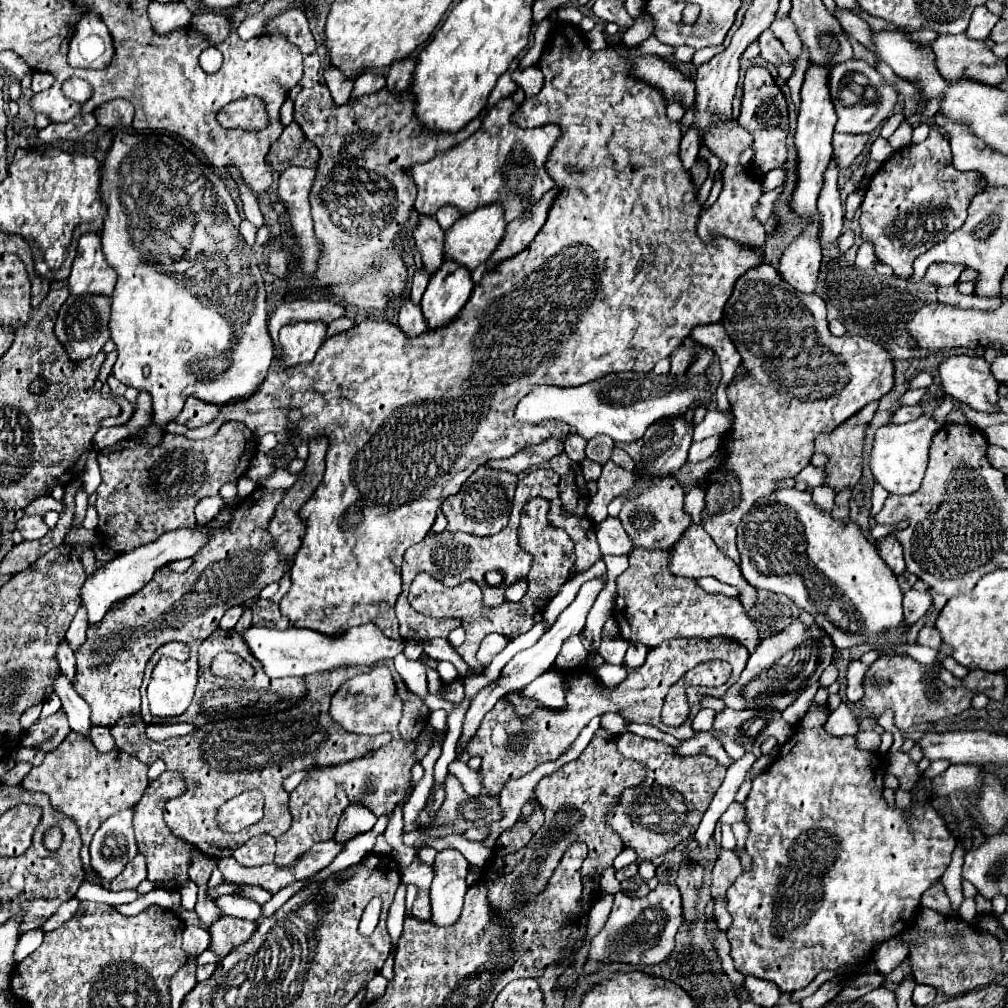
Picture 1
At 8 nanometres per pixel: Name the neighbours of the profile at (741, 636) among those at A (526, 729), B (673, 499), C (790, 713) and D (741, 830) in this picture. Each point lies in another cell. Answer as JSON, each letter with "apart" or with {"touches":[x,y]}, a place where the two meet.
{"A":{"touches":[703,640]},"B":{"touches":[653,549]},"C":"apart","D":"apart"}

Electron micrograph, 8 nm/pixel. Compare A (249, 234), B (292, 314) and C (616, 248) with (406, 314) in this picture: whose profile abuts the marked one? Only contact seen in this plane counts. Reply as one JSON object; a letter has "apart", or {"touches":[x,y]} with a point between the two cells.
{"A":"apart","B":"apart","C":{"touches":[407,334]}}

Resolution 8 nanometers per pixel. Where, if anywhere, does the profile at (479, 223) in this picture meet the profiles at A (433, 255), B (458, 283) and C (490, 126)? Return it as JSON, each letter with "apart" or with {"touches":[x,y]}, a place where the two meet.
{"A":{"touches":[444,245]},"B":{"touches":[458,263]},"C":{"touches":[488,205]}}

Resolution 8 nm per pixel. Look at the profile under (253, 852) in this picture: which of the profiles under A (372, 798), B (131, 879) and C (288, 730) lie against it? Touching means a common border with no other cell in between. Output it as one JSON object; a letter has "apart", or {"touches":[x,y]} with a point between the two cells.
{"A":{"touches":[275,850]},"B":"apart","C":{"touches":[253,836]}}

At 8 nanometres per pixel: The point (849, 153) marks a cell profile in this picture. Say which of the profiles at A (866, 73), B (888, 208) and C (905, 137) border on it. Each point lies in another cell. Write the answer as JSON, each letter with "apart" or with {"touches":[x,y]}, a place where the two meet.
{"A":{"touches":[851,133]},"B":"apart","C":"apart"}

